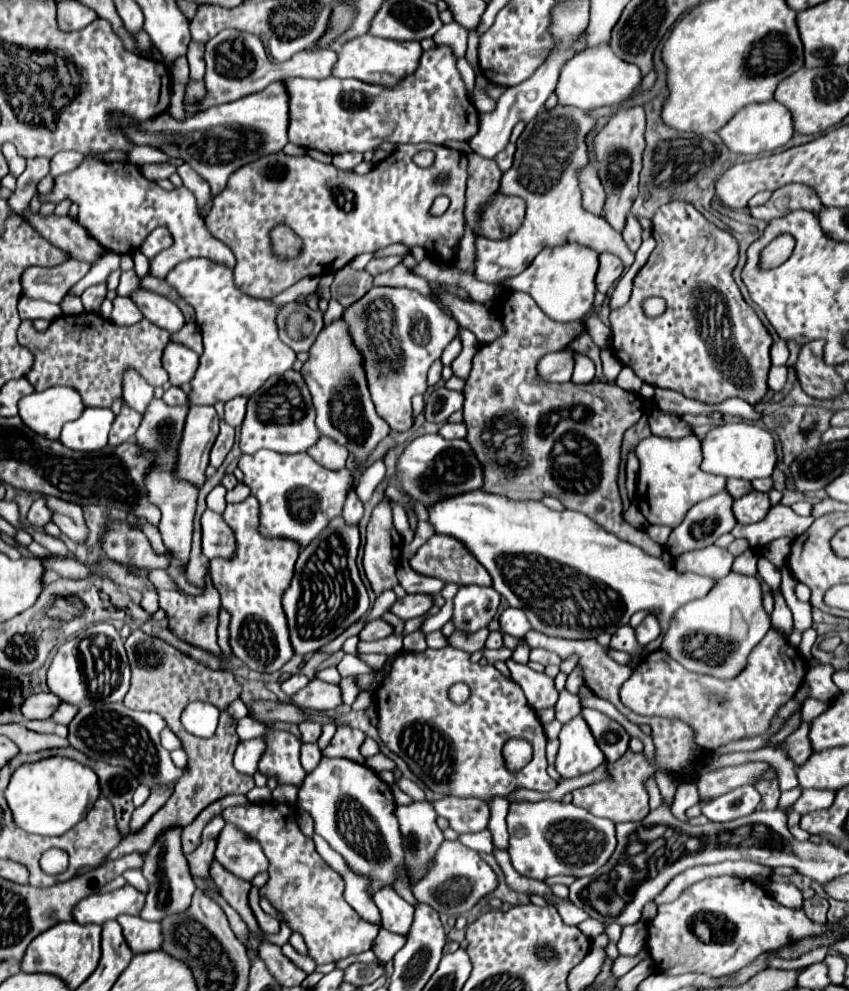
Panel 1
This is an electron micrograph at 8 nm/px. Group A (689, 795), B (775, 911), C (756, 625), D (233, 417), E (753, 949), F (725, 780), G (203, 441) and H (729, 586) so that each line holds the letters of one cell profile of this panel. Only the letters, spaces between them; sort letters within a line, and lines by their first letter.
A
B E
C H
D
F
G

